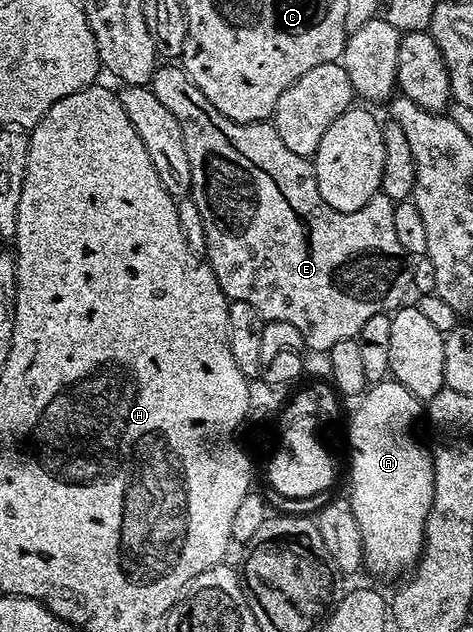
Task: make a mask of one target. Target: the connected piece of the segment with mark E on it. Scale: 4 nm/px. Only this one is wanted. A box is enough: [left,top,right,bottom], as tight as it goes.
[150,63,414,353]

